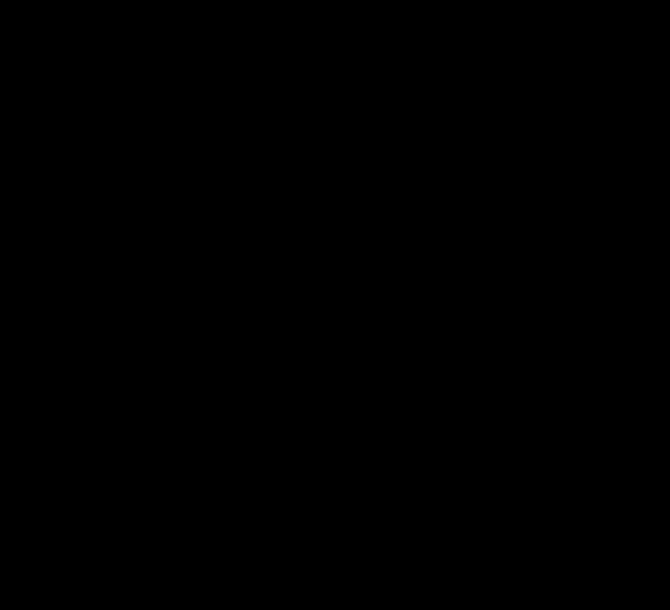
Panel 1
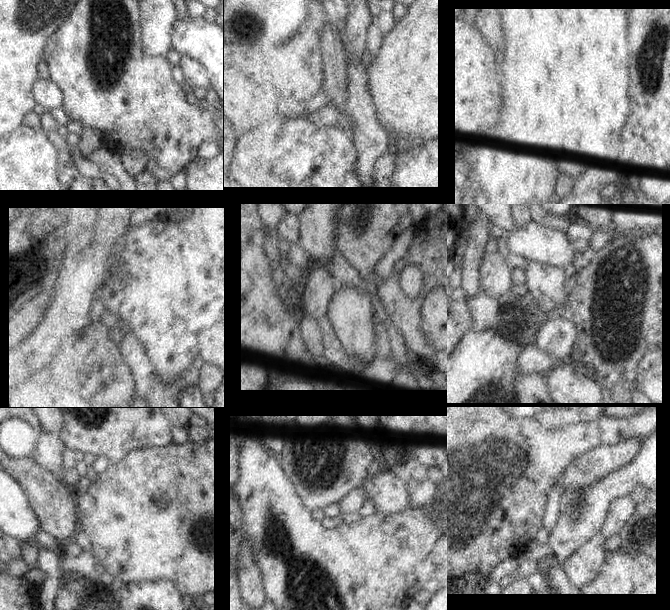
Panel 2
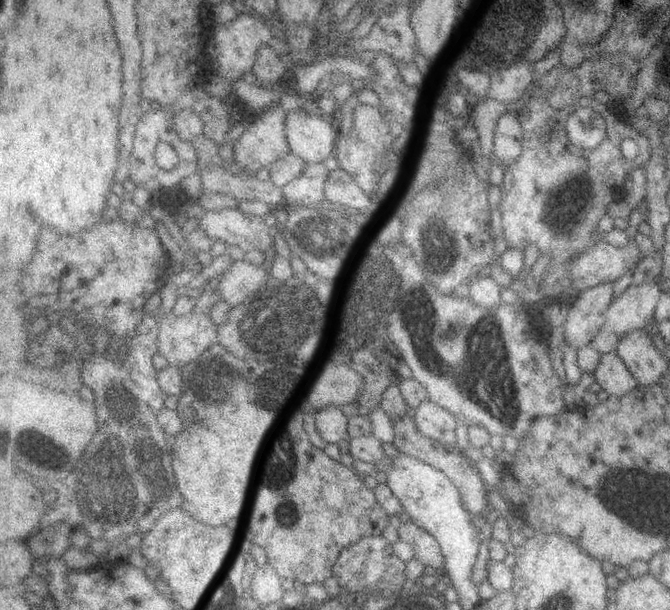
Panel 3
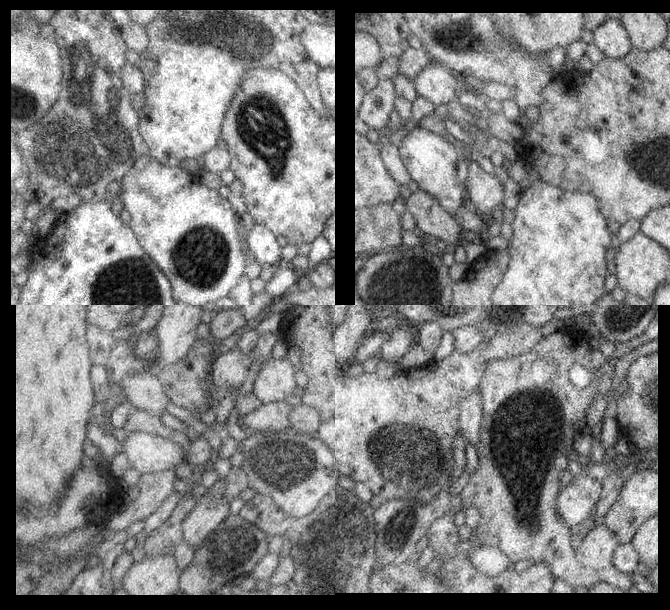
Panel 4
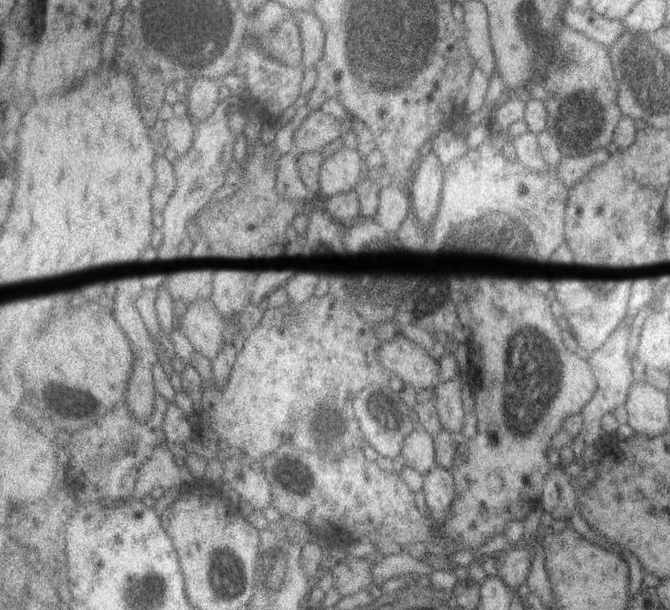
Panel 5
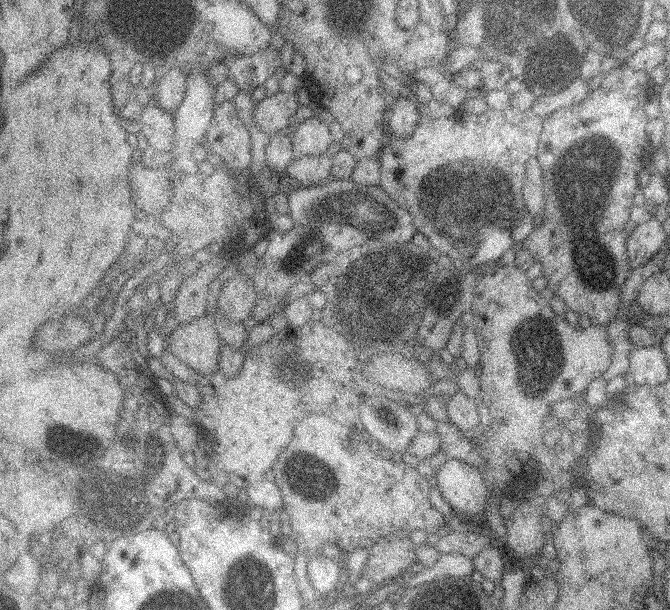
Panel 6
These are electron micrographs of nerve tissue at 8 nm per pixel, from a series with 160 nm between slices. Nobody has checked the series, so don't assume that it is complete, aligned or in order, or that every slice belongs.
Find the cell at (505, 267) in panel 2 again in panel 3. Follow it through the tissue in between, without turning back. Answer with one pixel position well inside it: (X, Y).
(241, 281)

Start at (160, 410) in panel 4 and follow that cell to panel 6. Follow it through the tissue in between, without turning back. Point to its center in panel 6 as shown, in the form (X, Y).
(158, 125)

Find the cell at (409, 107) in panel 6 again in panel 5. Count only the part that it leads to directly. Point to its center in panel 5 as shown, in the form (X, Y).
(428, 186)

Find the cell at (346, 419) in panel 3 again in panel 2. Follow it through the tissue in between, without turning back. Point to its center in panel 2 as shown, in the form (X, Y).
(159, 15)

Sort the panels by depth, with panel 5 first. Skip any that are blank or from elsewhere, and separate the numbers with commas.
5, 6, 4, 3, 2

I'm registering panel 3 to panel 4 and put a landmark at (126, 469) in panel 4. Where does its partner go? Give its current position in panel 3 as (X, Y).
(161, 235)

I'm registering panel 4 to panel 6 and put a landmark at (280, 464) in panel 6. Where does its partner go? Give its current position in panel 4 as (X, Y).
(236, 130)

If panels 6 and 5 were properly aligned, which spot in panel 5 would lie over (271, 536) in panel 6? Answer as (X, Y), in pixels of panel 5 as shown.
(250, 525)

